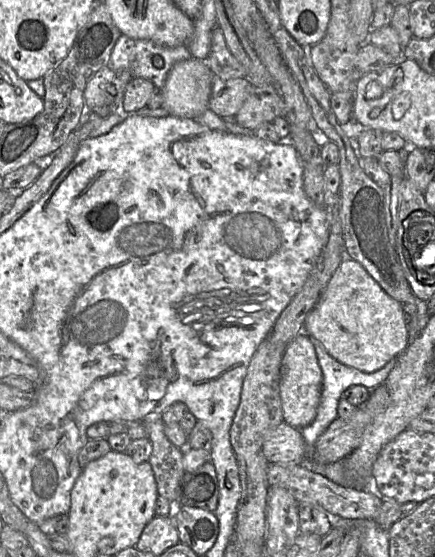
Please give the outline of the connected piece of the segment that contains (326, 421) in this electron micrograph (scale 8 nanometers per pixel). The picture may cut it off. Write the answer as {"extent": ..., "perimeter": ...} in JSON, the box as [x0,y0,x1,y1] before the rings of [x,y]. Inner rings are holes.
{"extent":[300,339,397,470],"perimeter":[[[311,339],[311,340],[312,340],[312,343],[315,347],[316,355],[318,358],[318,363],[319,363],[320,368],[322,370],[323,386],[322,386],[320,403],[319,403],[319,406],[317,409],[317,414],[316,414],[315,419],[311,422],[311,424],[309,424],[308,426],[306,426],[300,430],[301,430],[301,434],[302,434],[302,437],[304,439],[305,445],[306,445],[306,456],[308,457],[308,464],[311,466],[311,468],[313,470],[315,470],[315,469],[318,469],[319,464],[324,464],[324,463],[318,463],[314,460],[316,442],[317,442],[318,438],[325,432],[325,430],[328,428],[328,426],[338,417],[338,411],[337,411],[338,403],[339,403],[339,400],[340,400],[343,392],[347,388],[354,386],[354,385],[363,385],[371,391],[373,389],[375,389],[376,387],[380,386],[381,384],[383,384],[385,382],[389,373],[395,367],[395,365],[397,363],[397,358],[393,358],[383,368],[381,368],[378,371],[375,371],[373,373],[365,373],[365,372],[362,372],[356,368],[349,367],[349,366],[346,366],[346,365],[338,362],[331,355],[329,355],[329,353],[325,350],[323,345],[318,340],[316,340],[316,339]]]}

